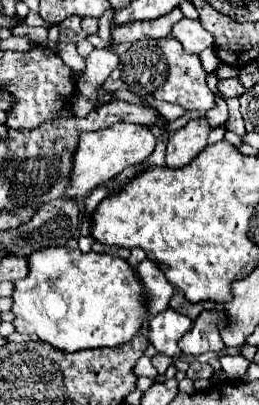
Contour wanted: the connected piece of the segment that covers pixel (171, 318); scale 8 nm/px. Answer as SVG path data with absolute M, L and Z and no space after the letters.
M167 308L161 314L151 318L149 340L161 354L177 356L177 354L181 354L177 342L191 328L193 328L193 320L189 316L183 316L183 314L175 312L173 308Z

